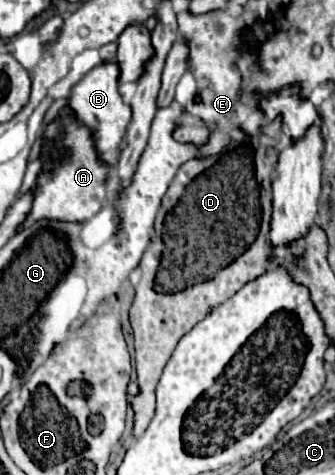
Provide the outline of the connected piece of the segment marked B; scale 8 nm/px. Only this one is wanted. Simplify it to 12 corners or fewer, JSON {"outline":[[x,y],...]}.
{"outline":[[105,61],[73,85],[69,107],[117,163],[131,121],[119,65]]}

